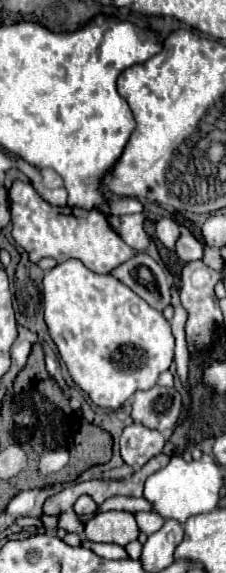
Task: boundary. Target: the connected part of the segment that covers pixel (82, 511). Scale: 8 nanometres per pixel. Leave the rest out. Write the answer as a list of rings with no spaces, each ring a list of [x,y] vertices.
[[[82,495],[82,497],[74,503],[74,511],[76,511],[80,517],[88,517],[88,515],[92,515],[96,509],[98,509],[98,505],[94,503],[94,499],[92,499],[90,495]]]

